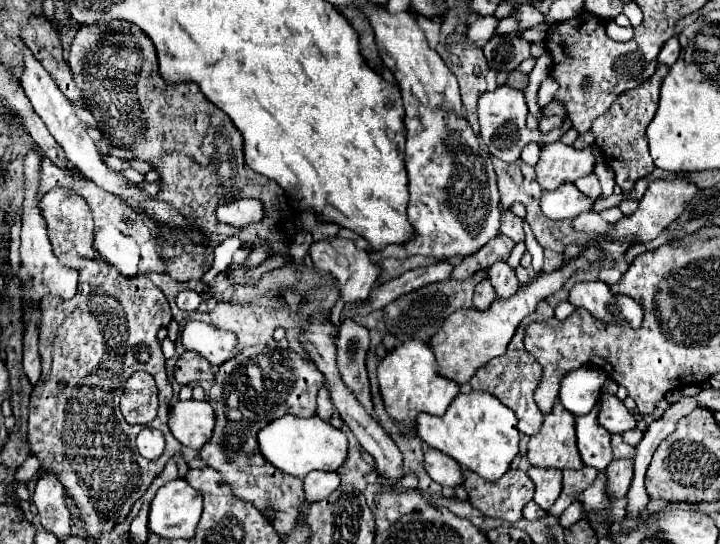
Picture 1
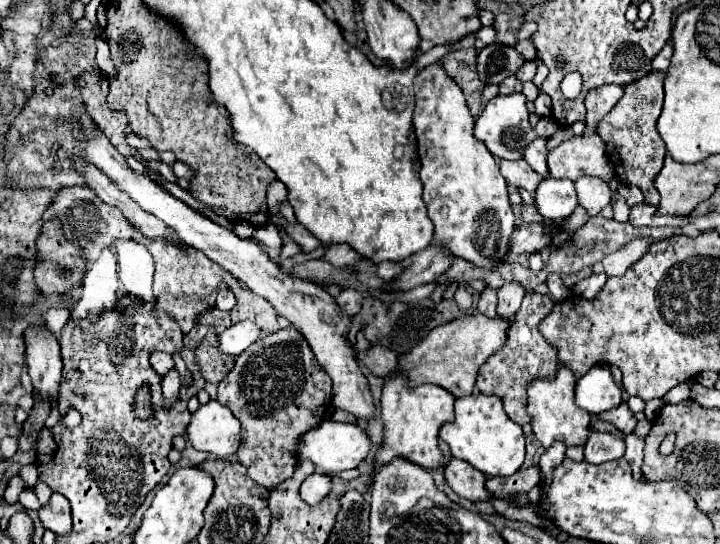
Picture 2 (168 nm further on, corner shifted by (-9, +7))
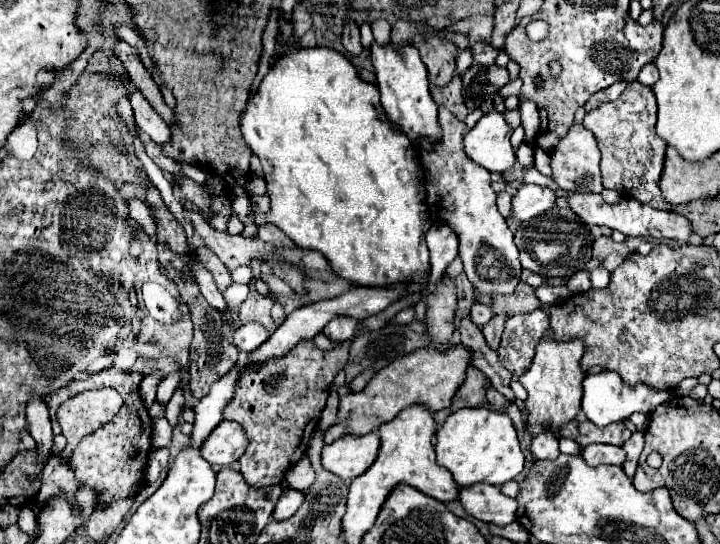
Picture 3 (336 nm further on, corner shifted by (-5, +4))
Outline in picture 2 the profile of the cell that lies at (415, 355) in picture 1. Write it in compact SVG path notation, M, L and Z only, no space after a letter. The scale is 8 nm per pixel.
M394 375L382 389L380 417L384 423L384 437L382 447L374 457L376 467L372 469L372 473L376 473L382 465L388 465L396 457L402 457L428 471L446 467L444 455L438 447L438 431L444 423L454 421L454 397L448 395L448 391L436 385L420 385L416 389L410 389L402 375Z

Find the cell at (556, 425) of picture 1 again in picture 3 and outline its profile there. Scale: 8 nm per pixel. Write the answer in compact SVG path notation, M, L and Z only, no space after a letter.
M544 336L536 348L536 358L528 372L524 372L518 380L526 388L526 410L528 410L528 422L526 430L534 438L540 432L548 430L556 438L560 438L560 428L572 420L576 420L576 414L580 410L582 400L582 380L584 372L580 370L578 362L584 354L584 342L582 340L570 340L570 342L556 342L552 336Z

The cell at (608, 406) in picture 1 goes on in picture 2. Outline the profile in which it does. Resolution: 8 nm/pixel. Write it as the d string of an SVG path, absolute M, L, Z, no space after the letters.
M622 403L620 407L616 407L616 409L612 409L612 411L600 413L598 419L612 423L612 425L614 425L618 431L622 431L624 435L632 433L634 427L636 427L636 417L630 413L630 409L628 409L626 403Z

